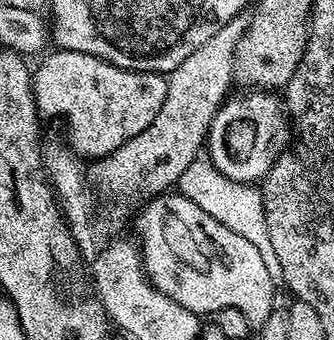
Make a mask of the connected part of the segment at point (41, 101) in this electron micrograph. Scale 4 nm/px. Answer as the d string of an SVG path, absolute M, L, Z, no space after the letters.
M79 51L52 52L46 52L32 70L33 102L42 118L58 117L65 121L68 148L82 159L111 155L111 151L123 147L127 139L135 139L135 135L147 131L155 115L159 115L163 99L167 99L166 74L115 67L95 55Z

